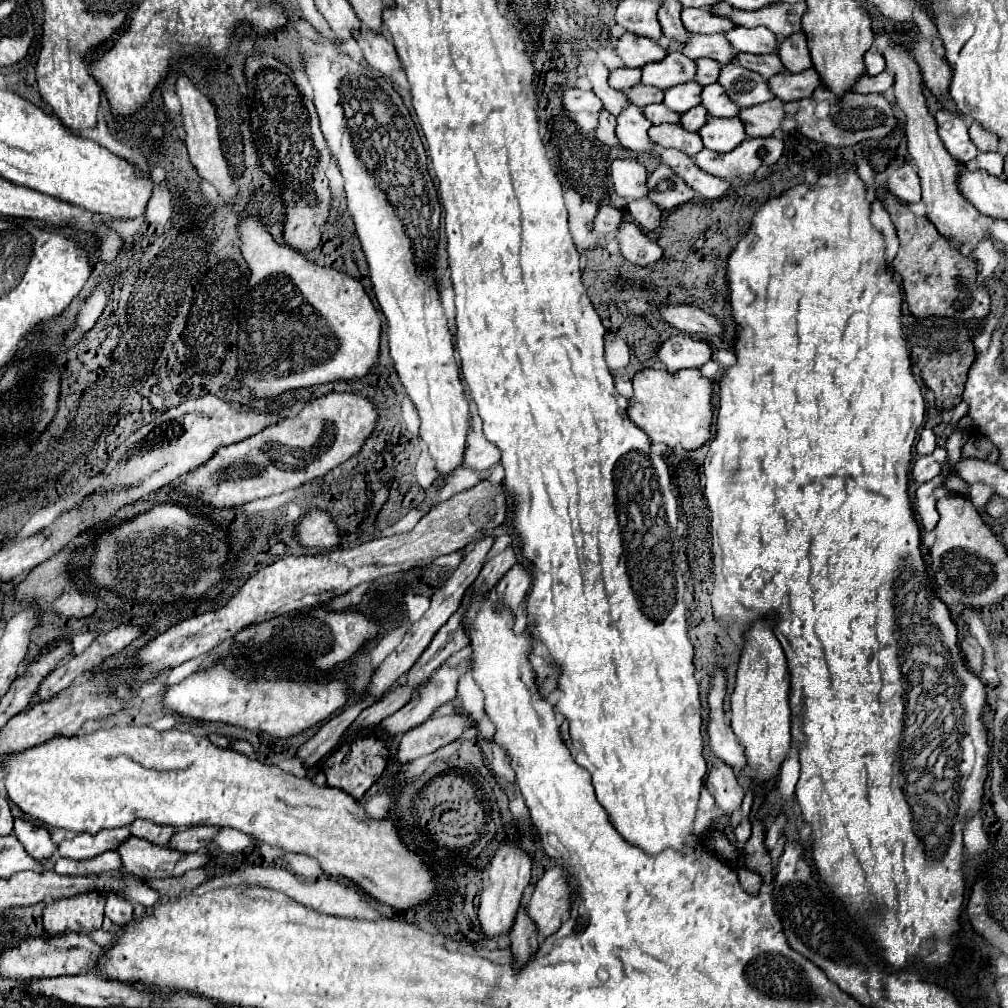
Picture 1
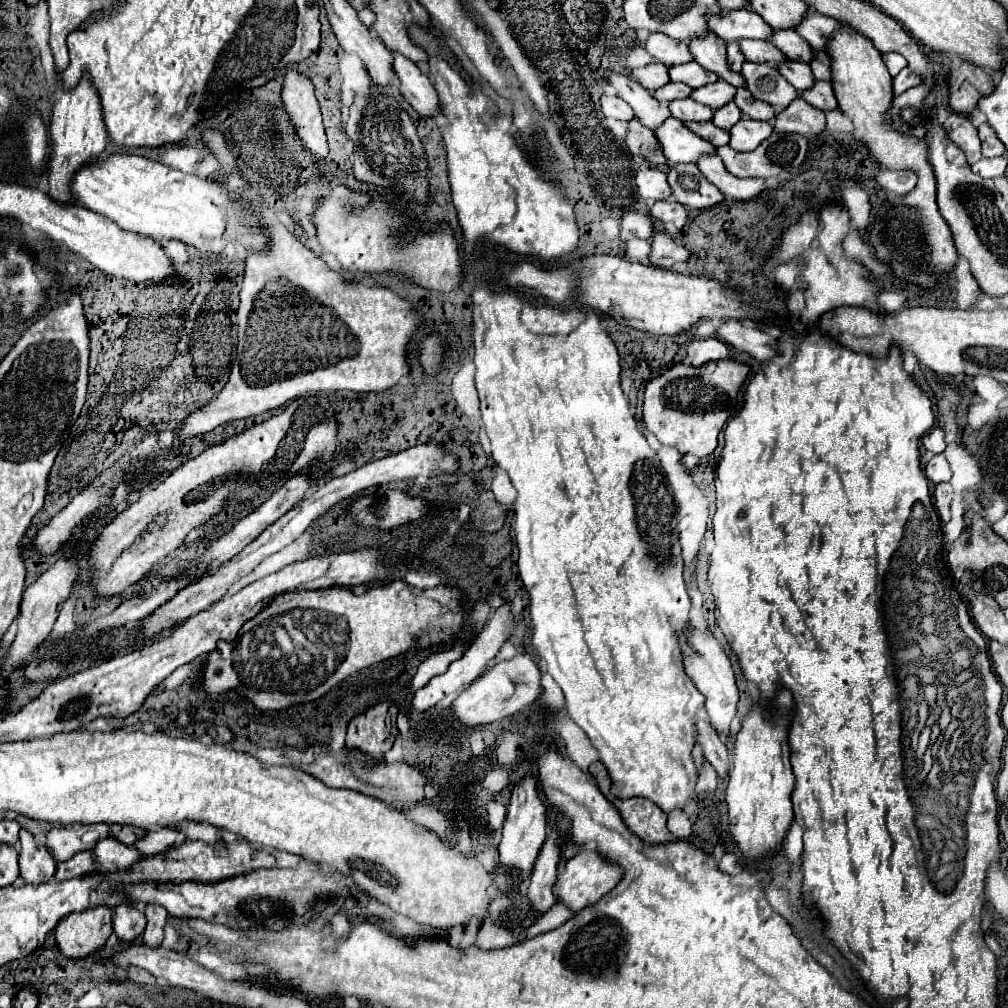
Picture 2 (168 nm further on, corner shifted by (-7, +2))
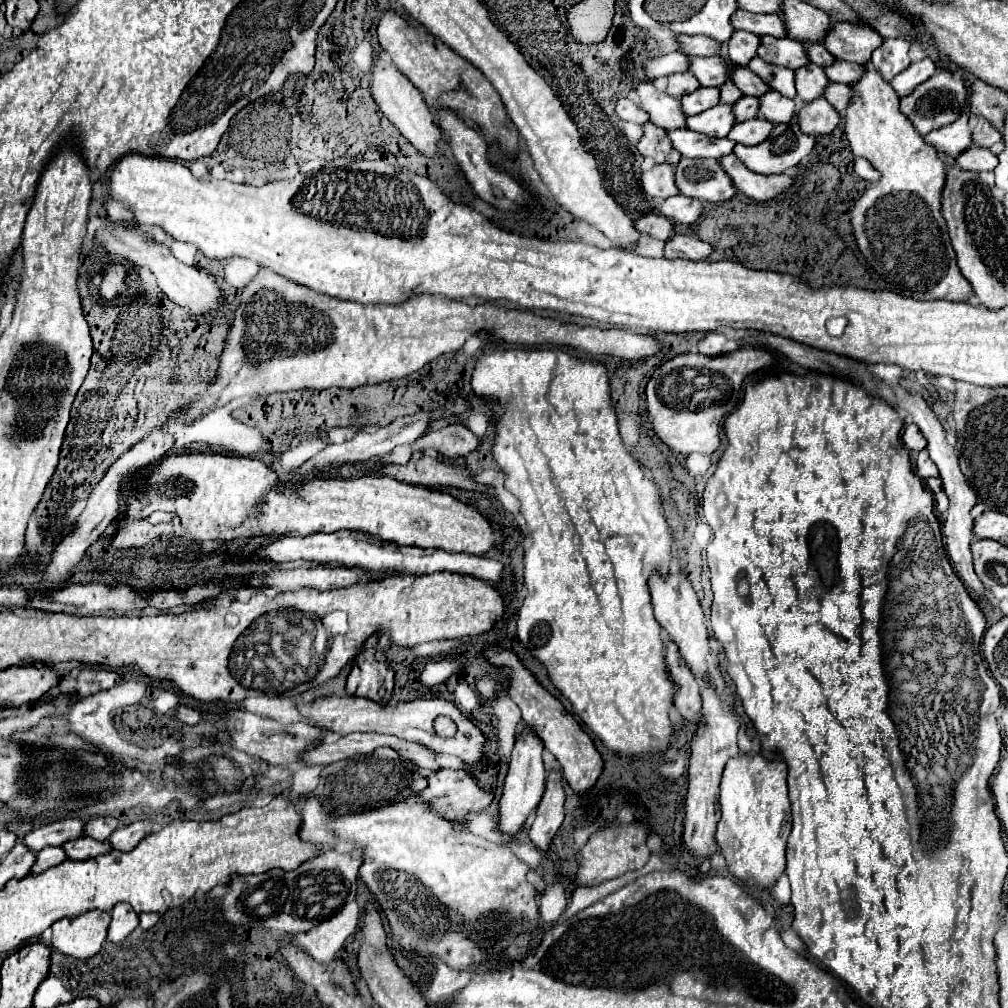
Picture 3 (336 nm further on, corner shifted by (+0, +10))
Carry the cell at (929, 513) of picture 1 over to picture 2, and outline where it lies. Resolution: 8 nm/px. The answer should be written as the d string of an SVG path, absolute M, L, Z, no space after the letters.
M949 483L935 485L935 507L937 507L937 511L945 523L951 519L951 509L949 509L951 499L953 499L953 489Z

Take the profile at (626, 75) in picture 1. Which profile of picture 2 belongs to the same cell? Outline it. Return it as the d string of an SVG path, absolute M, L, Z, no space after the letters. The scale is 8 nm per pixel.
M651 63L647 67L639 67L633 69L631 73L633 79L637 79L643 87L647 87L647 91L657 91L659 87L669 83L669 65L663 63Z

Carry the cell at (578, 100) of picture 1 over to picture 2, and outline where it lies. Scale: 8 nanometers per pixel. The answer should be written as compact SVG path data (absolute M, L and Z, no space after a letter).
M605 95L601 99L601 107L603 107L605 117L613 117L613 119L619 119L619 121L631 121L635 117L633 109L627 107L627 103L623 103L623 99L619 99L619 97Z

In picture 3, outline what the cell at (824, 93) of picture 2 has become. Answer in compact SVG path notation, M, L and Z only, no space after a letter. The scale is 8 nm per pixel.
M828 83L828 87L824 89L824 95L822 97L828 103L832 103L832 107L838 113L844 113L844 109L848 105L848 99L850 99L850 87L848 85L842 85L842 83Z

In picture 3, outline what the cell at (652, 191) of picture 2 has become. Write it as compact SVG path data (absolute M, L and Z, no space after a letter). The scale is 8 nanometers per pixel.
M654 165L650 171L642 171L642 187L650 197L672 197L676 195L674 185L674 169L670 165Z

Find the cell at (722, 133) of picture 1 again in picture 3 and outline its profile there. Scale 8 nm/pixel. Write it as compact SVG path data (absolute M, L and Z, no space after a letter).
M756 117L744 123L736 123L728 133L728 139L742 145L758 145L770 135L770 131L772 131L772 123Z

